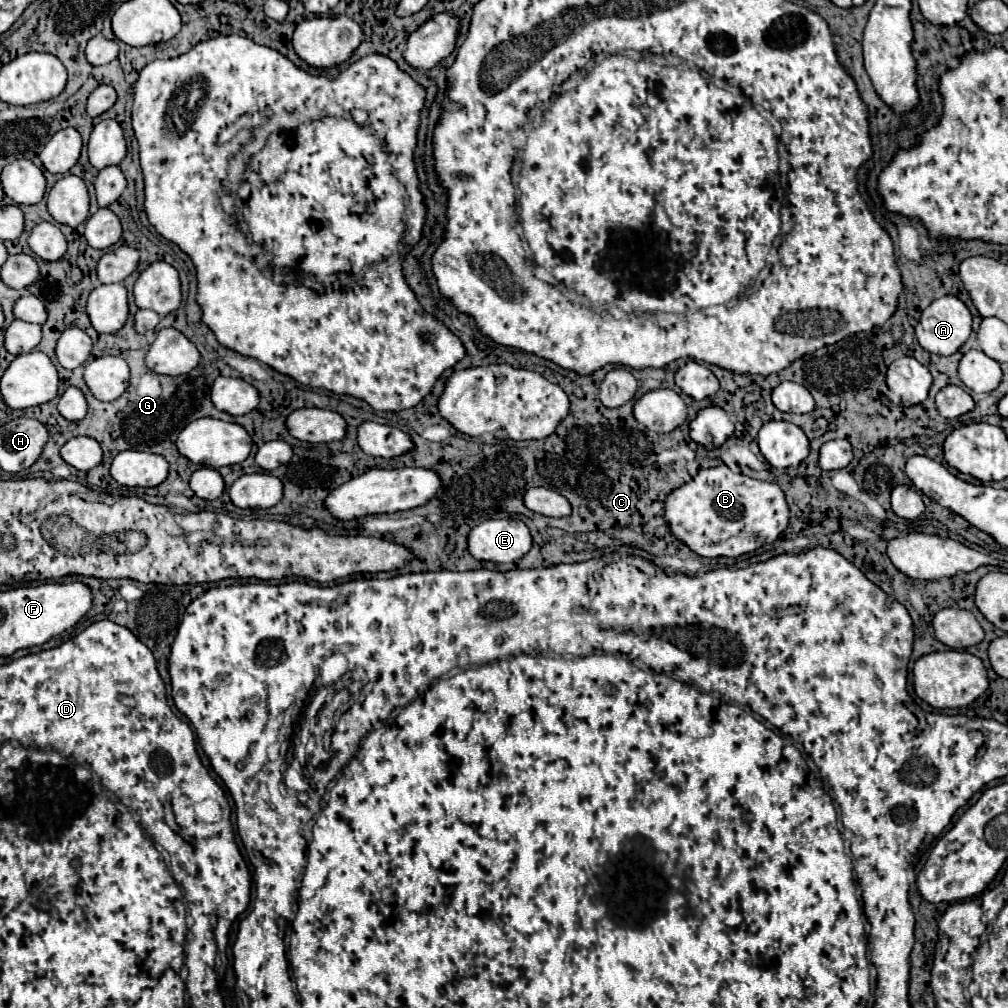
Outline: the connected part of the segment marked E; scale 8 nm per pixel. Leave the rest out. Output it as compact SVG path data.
M484 520L472 528L468 550L476 560L516 562L532 548L532 536L522 520Z

